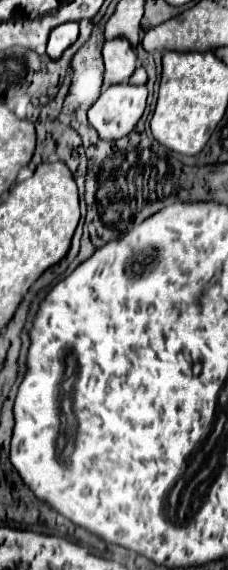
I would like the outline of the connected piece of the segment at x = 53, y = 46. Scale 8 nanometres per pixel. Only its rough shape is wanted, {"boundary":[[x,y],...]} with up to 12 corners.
{"boundary":[[65,22],[57,26],[47,42],[51,60],[77,40],[79,24]]}

